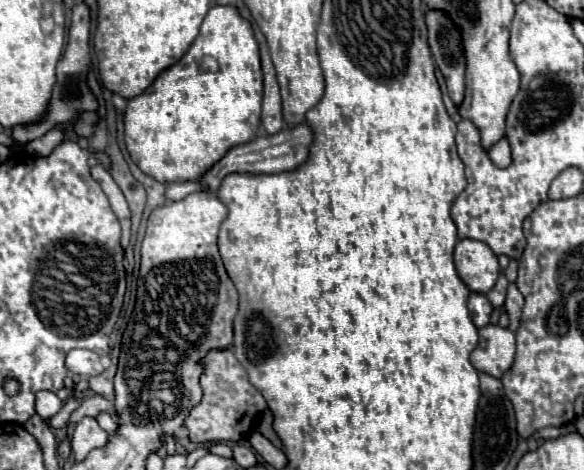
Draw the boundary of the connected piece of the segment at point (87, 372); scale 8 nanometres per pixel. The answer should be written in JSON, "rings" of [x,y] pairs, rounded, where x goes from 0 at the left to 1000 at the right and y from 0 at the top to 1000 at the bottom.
{"rings":[[[122,743],[111,760],[111,781],[122,794],[142,798],[142,802],[159,802],[159,798],[176,794],[170,755],[163,747],[149,747],[149,743]]]}

